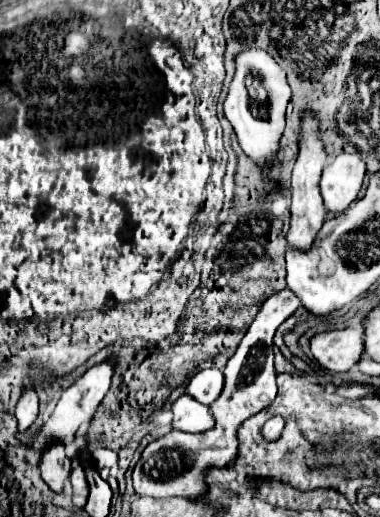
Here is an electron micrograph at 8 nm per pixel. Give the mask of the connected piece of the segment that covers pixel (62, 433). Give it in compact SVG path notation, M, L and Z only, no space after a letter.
M105 360L93 368L89 368L81 378L77 378L69 388L65 388L65 392L61 394L53 414L49 416L49 420L45 422L45 426L41 428L41 432L35 436L35 442L31 444L31 452L35 456L35 460L39 460L39 456L45 452L45 448L49 448L51 444L71 444L77 430L83 426L83 424L89 424L97 406L101 404L103 396L107 394L109 386L111 386L111 376L113 376L113 368L115 368L115 362L111 360Z

